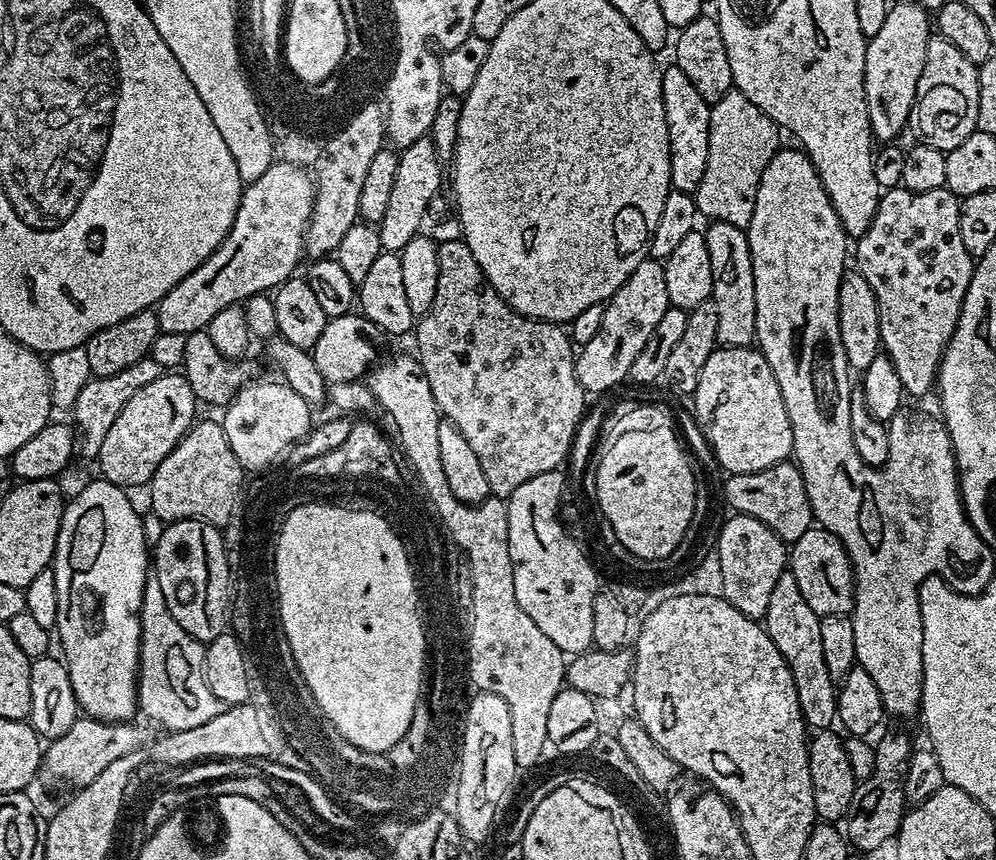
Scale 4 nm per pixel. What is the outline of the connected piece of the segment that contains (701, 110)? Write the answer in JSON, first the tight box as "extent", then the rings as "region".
{"extent":[662,66,711,193],"region":[[[675,66],[663,69],[662,102],[666,110],[666,126],[670,138],[670,178],[672,188],[677,192],[695,193],[702,182],[702,174],[706,170],[706,154],[710,154],[710,114],[711,107],[698,94],[694,82],[682,74]]]}

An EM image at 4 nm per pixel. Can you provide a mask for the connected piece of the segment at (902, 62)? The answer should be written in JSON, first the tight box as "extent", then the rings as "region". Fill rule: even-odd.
{"extent":[864,2,930,141],"region":[[[919,2],[893,3],[888,9],[882,30],[878,30],[878,34],[874,34],[867,41],[864,93],[872,134],[877,141],[895,141],[896,135],[903,128],[909,127],[912,103],[916,101],[918,78],[922,78],[926,62],[926,46],[930,35],[928,24],[930,28],[930,12]]]}

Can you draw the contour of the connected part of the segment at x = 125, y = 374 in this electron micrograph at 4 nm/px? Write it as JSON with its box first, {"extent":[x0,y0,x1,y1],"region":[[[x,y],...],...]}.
{"extent":[70,358,162,457],"region":[[[145,358],[134,362],[134,366],[126,366],[126,370],[113,376],[92,376],[87,380],[82,392],[78,394],[76,404],[70,409],[70,415],[73,416],[71,419],[74,421],[74,432],[78,437],[79,455],[81,452],[84,456],[99,457],[102,438],[106,438],[106,430],[114,426],[114,418],[118,418],[122,406],[126,406],[126,402],[134,398],[134,394],[138,394],[142,386],[150,386],[150,382],[154,382],[154,378],[158,378],[161,374],[162,370],[158,362]]]}

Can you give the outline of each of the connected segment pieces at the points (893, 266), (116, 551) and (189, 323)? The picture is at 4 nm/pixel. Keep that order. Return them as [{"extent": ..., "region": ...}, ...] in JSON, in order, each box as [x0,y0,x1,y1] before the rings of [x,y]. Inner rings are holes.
[{"extent":[854,186,974,396],"region":[[[947,186],[938,189],[926,190],[924,193],[914,193],[906,187],[889,188],[883,193],[878,202],[878,210],[874,214],[874,222],[866,230],[864,236],[859,237],[854,244],[854,264],[861,276],[870,282],[870,290],[874,290],[874,298],[878,302],[880,311],[880,343],[885,355],[894,362],[898,370],[898,378],[902,382],[905,393],[911,396],[924,396],[928,391],[933,391],[936,382],[936,373],[940,371],[940,360],[944,357],[946,346],[956,329],[956,323],[962,310],[962,302],[966,298],[966,290],[970,286],[970,278],[974,267],[974,257],[968,253],[966,246],[962,246],[962,230],[958,230],[960,217],[961,197],[954,195]]]},{"extent":[51,478,150,722],"region":[[[95,478],[76,497],[69,499],[64,505],[62,522],[58,530],[56,555],[52,557],[51,569],[54,574],[54,587],[58,589],[58,618],[54,629],[55,635],[60,635],[60,644],[64,647],[62,659],[70,674],[70,686],[74,686],[77,705],[84,708],[89,717],[94,720],[109,722],[128,722],[135,712],[138,712],[138,677],[140,674],[140,645],[142,633],[140,631],[140,607],[144,601],[144,586],[150,580],[150,541],[144,535],[144,522],[141,513],[136,513],[134,505],[128,501],[129,493],[119,484],[112,484],[103,478]]]},{"extent":[155,158,316,336],"region":[[[280,158],[270,164],[266,174],[262,178],[251,181],[241,191],[240,205],[236,211],[234,222],[226,234],[226,238],[216,247],[214,254],[202,262],[178,286],[169,290],[159,304],[155,305],[156,320],[160,324],[161,332],[173,332],[187,336],[190,332],[202,332],[207,329],[208,324],[226,306],[237,302],[244,302],[249,297],[260,293],[275,290],[293,275],[292,272],[299,262],[300,256],[305,255],[304,231],[308,225],[308,219],[312,217],[312,203],[316,197],[313,177],[309,171],[296,171],[290,167],[290,162]]]}]

